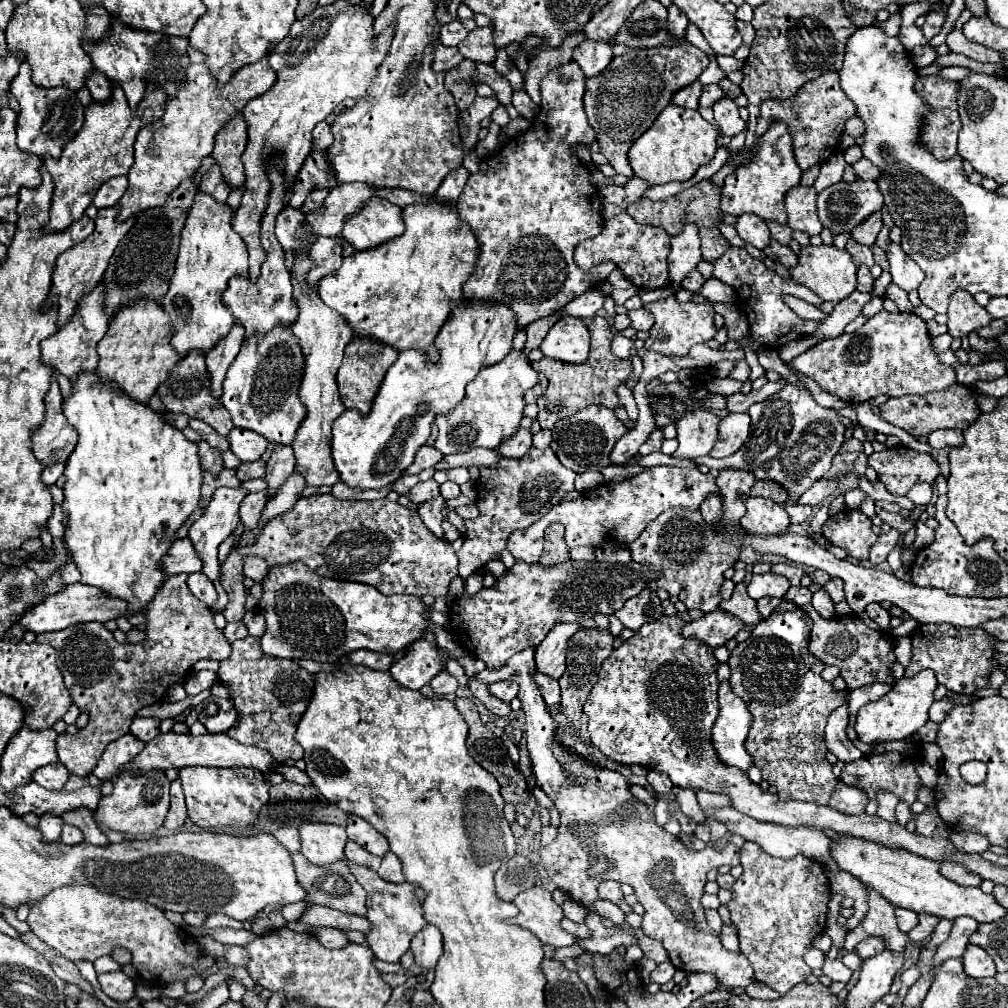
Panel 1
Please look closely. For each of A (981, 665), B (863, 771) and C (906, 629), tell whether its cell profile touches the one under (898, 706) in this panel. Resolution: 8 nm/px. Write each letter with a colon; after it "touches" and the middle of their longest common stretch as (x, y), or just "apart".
A: touches (922, 670)
B: touches (917, 730)
C: apart

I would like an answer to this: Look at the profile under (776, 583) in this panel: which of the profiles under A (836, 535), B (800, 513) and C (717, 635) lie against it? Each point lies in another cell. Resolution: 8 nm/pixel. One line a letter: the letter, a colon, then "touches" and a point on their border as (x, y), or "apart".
A: apart
B: apart
C: apart

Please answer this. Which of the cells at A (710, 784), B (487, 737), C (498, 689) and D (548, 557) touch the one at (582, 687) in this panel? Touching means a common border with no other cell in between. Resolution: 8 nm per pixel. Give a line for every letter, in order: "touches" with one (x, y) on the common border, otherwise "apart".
A: touches (597, 678)
B: apart
C: apart
D: apart

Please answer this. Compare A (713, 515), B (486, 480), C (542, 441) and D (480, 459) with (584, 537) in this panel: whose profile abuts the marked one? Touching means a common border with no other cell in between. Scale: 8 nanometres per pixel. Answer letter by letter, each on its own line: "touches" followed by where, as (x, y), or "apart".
A: touches (706, 498)
B: touches (532, 524)
C: apart
D: apart

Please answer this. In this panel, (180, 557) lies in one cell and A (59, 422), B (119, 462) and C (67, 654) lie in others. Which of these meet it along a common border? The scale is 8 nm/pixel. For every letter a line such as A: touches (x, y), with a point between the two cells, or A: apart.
A: apart
B: touches (163, 557)
C: touches (177, 574)

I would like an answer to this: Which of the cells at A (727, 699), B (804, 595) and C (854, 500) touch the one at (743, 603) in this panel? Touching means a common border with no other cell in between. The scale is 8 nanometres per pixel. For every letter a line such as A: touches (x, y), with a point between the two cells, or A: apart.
A: apart
B: apart
C: apart

